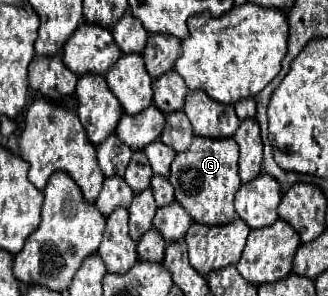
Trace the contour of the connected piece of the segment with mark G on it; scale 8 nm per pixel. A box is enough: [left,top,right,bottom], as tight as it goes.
[169,138,241,226]

